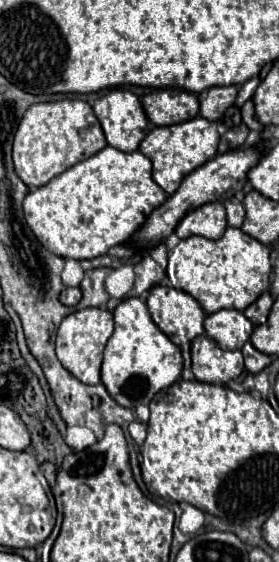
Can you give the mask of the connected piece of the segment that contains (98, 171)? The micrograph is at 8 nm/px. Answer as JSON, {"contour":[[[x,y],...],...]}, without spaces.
{"contour":[[[106,146],[30,192],[24,198],[24,218],[48,252],[62,258],[90,260],[114,246],[132,242],[132,236],[164,200],[166,192],[152,180],[152,162],[142,152],[122,152]]]}

